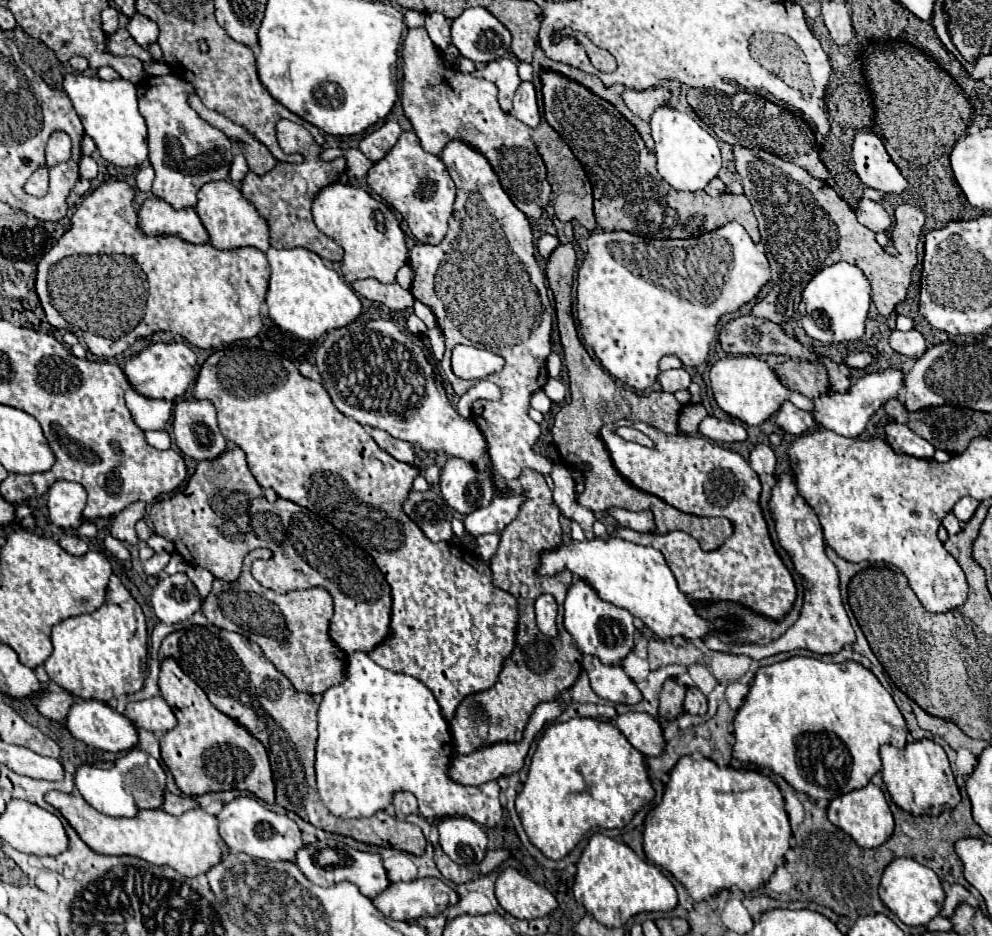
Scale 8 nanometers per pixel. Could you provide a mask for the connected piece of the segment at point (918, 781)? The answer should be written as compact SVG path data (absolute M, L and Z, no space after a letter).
M915 740L909 742L903 750L895 748L895 746L883 746L881 748L881 760L883 760L883 782L887 786L887 792L891 796L891 800L919 816L919 814L931 814L937 816L939 812L947 810L947 808L955 808L961 800L959 796L959 788L955 784L955 776L951 772L949 760L945 750L933 742L933 740Z

